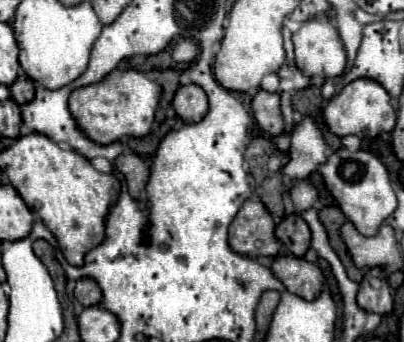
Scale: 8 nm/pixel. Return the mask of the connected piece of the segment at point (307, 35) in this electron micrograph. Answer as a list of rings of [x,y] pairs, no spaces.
[[[311,18],[303,22],[293,34],[293,46],[297,68],[309,78],[339,76],[347,64],[337,28],[325,18]]]

